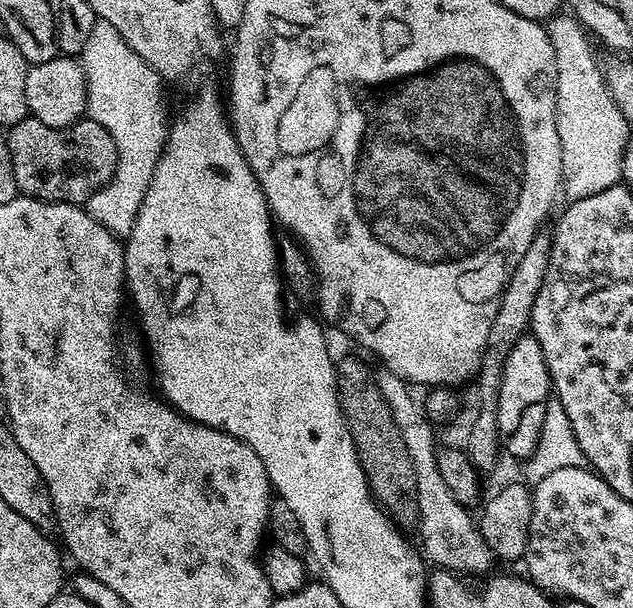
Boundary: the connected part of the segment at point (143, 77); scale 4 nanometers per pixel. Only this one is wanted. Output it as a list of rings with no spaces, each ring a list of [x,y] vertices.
[[[96,21],[93,33],[89,36],[81,55],[81,65],[87,81],[87,114],[109,136],[113,136],[113,144],[117,144],[117,168],[115,175],[104,182],[103,187],[85,203],[85,209],[94,222],[104,226],[109,233],[126,236],[135,230],[135,217],[141,208],[141,200],[145,200],[145,192],[149,192],[149,180],[153,180],[153,168],[157,168],[157,160],[161,160],[161,152],[167,143],[169,113],[163,107],[164,83],[156,70],[149,68],[129,44],[125,44],[125,36],[113,28],[113,24]]]

